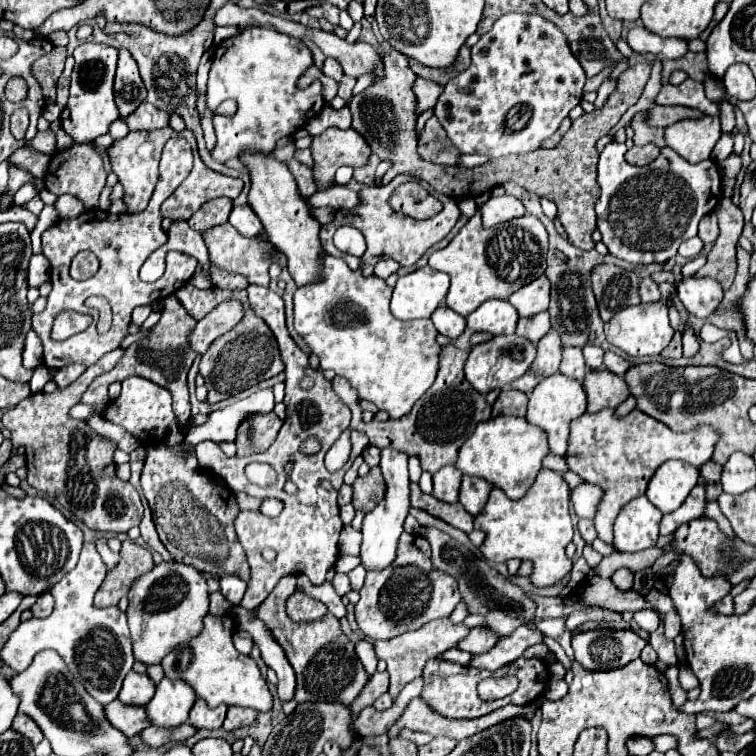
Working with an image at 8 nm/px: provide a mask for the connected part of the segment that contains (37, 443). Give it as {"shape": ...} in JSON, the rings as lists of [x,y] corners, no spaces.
{"shape":[[[115,349],[103,355],[95,365],[87,367],[87,371],[69,387],[55,393],[29,395],[1,417],[1,425],[11,431],[13,449],[19,449],[21,445],[25,447],[27,483],[57,499],[61,507],[71,511],[89,529],[101,533],[127,533],[131,527],[139,525],[143,505],[135,487],[123,483],[115,475],[113,453],[117,445],[111,439],[97,435],[85,421],[69,417],[69,409],[79,403],[89,383],[97,375],[111,371],[121,357],[123,349]]]}

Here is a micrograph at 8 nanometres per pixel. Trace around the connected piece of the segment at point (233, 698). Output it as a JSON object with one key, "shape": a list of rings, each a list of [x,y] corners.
{"shape":[[[231,615],[205,617],[205,627],[197,639],[189,643],[189,647],[177,647],[163,659],[163,669],[169,679],[185,679],[195,689],[197,697],[205,699],[209,707],[217,705],[239,705],[251,707],[255,711],[269,711],[273,707],[273,697],[269,693],[267,681],[261,677],[257,663],[241,655],[233,647],[235,619]]]}

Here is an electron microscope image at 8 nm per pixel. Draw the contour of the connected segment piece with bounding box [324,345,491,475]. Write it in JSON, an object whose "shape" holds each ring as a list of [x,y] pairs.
{"shape":[[[447,345],[441,351],[441,367],[437,373],[435,383],[431,385],[431,391],[427,391],[411,409],[409,415],[401,419],[387,419],[385,423],[373,419],[371,423],[363,423],[362,410],[359,406],[359,398],[356,390],[349,382],[339,376],[332,380],[334,391],[347,405],[352,413],[349,429],[344,431],[339,439],[326,453],[324,463],[330,473],[341,469],[348,461],[351,453],[350,431],[365,431],[369,437],[369,443],[385,449],[393,447],[397,451],[403,451],[407,455],[413,455],[421,461],[421,469],[427,473],[437,473],[443,465],[451,465],[457,461],[459,447],[473,435],[475,427],[491,417],[491,405],[485,401],[485,395],[475,391],[471,383],[465,379],[463,365],[467,361],[469,349],[457,349],[455,345]]]}

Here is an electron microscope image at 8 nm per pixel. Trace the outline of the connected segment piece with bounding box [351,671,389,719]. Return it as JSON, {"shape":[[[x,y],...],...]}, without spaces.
{"shape":[[[377,671],[377,673],[369,679],[369,683],[367,683],[365,689],[361,691],[361,695],[351,703],[353,719],[359,715],[359,711],[361,711],[363,707],[373,705],[373,701],[375,701],[377,697],[381,697],[387,689],[389,689],[389,675],[387,675],[387,671],[385,671],[385,673],[379,673],[379,671]]]}

